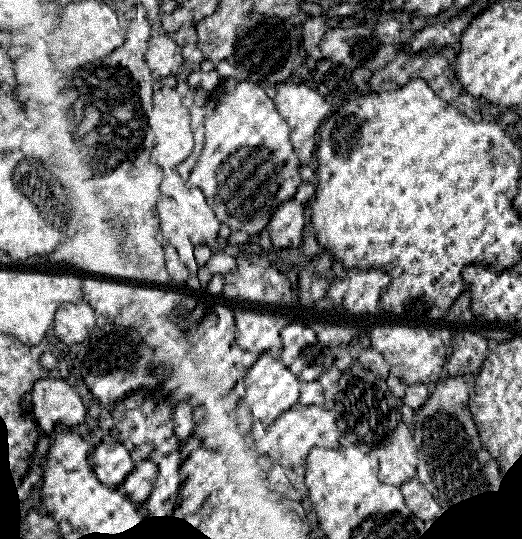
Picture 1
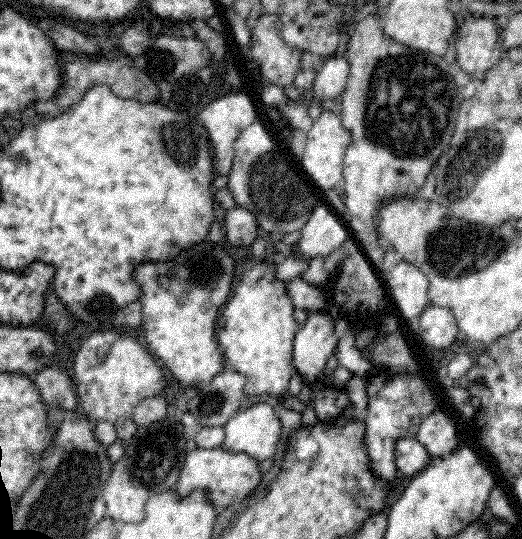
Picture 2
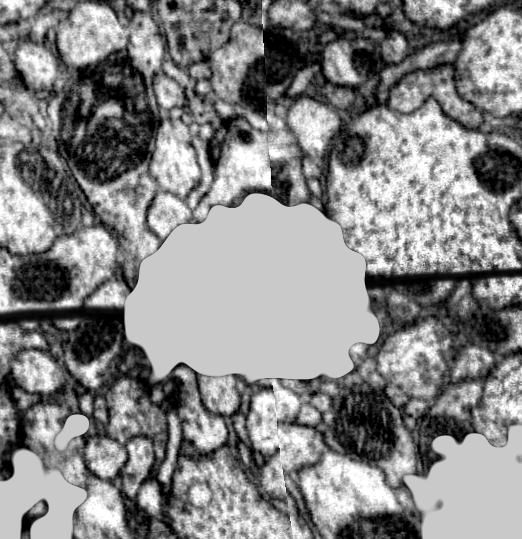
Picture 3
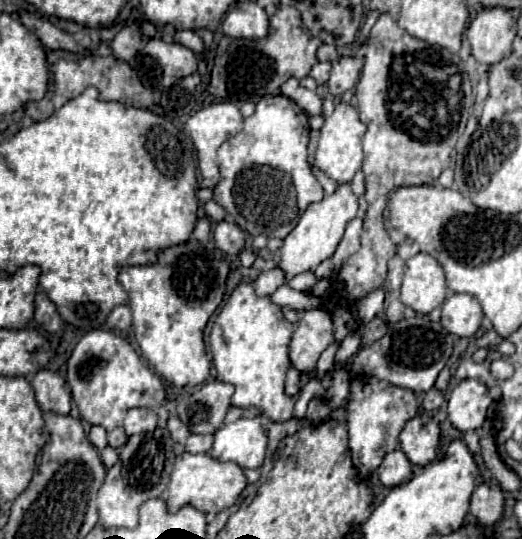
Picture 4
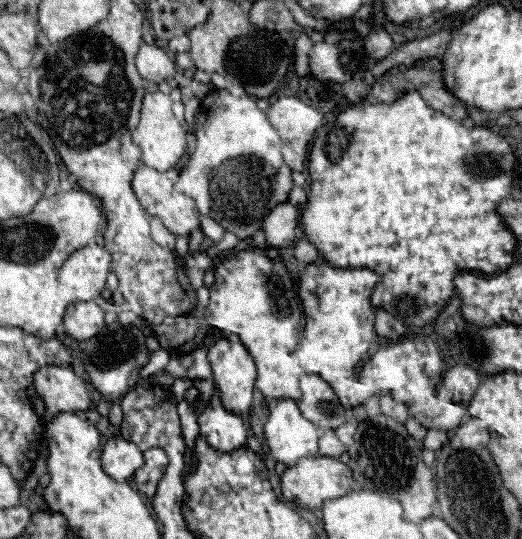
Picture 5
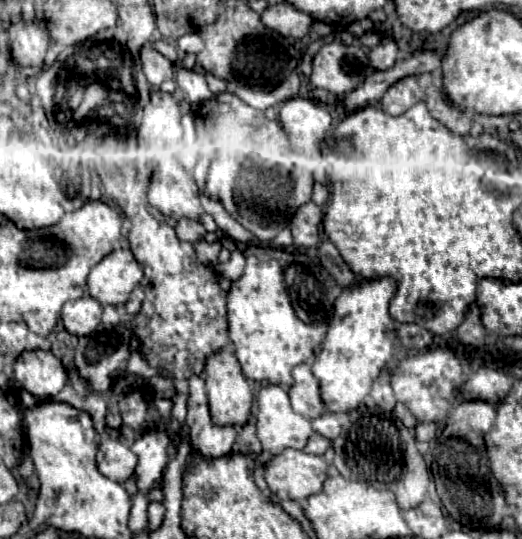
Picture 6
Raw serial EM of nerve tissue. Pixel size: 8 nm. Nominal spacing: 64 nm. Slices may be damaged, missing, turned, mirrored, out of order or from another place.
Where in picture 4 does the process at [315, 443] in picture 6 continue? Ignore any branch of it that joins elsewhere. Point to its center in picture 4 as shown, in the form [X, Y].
[201, 444]

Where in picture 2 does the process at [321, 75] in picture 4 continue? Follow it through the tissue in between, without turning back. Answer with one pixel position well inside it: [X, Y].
[304, 79]

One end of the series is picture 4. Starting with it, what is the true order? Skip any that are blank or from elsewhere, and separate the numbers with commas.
4, 2, 1, 5, 3, 6

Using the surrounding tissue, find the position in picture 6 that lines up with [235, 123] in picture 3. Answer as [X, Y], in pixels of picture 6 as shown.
[223, 98]

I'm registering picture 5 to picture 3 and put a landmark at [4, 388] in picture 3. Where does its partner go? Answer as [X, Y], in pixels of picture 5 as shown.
[21, 397]

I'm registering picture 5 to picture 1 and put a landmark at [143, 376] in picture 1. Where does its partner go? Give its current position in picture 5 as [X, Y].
[150, 371]

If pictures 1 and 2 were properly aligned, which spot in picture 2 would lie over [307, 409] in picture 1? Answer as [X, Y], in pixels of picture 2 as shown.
[218, 450]

